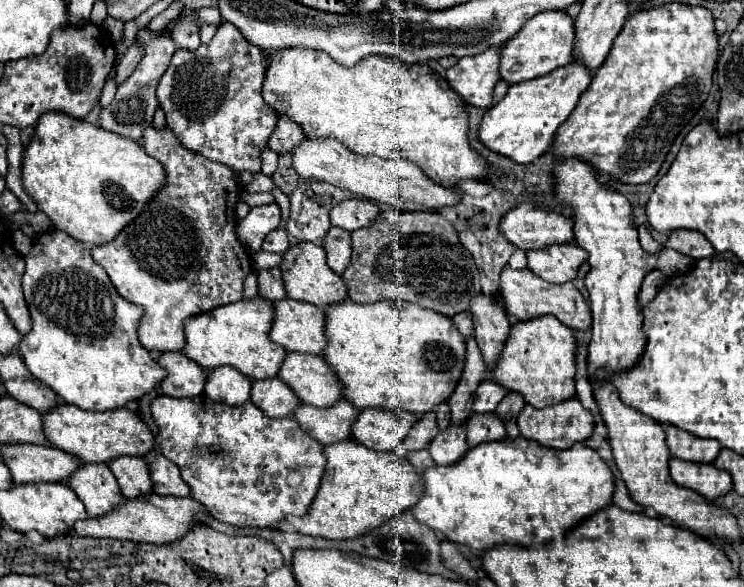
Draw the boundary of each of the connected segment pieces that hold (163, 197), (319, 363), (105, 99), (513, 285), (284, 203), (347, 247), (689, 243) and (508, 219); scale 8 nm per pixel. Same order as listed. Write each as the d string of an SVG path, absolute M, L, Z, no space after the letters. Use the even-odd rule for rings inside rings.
M149 125L143 131L143 149L161 161L167 181L113 241L93 247L91 257L107 271L125 301L143 307L143 317L137 327L139 343L149 351L181 351L185 343L183 319L235 303L243 297L243 281L251 271L251 259L235 233L235 205L241 199L241 187L227 165L213 163L201 153L185 149L169 127L157 129Z
M289 351L277 377L293 389L301 403L329 407L337 403L337 399L343 399L341 385L321 355Z
M113 77L113 79L109 79L109 81L105 83L105 87L103 87L103 95L101 95L101 107L105 107L107 103L111 103L111 101L113 101L115 91L117 91L117 81L115 81L115 77Z
M505 265L499 279L499 293L501 293L505 313L519 321L533 319L539 315L553 315L561 323L577 331L587 331L591 327L591 311L587 307L587 301L575 289L573 283L563 283L563 285L547 283L547 281L541 281L539 277L533 277L529 269L511 269L509 265Z
M273 187L273 197L275 197L275 203L281 207L281 211L283 211L283 219L287 219L287 215L289 215L289 197L279 189L279 187Z
M331 227L323 239L323 247L327 253L327 265L333 273L341 275L351 259L351 233L345 233L345 229Z
M673 231L665 247L675 249L691 259L713 259L715 257L715 249L711 247L711 243L697 231Z
M521 203L503 215L501 235L517 249L541 249L553 243L573 241L573 221L535 203Z

